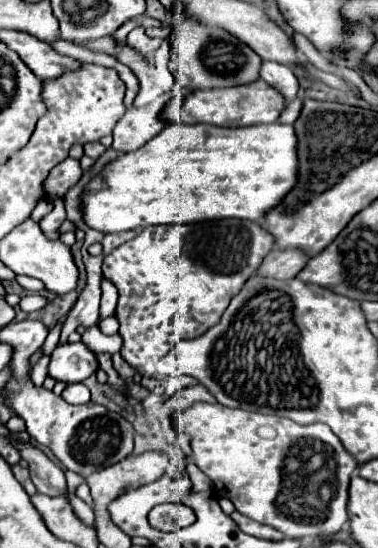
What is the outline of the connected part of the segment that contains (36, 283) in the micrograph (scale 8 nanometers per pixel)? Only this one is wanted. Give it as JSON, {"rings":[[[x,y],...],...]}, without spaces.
{"rings":[[[18,275],[16,276],[16,280],[26,290],[34,292],[44,290],[44,284],[38,279],[24,275]]]}

